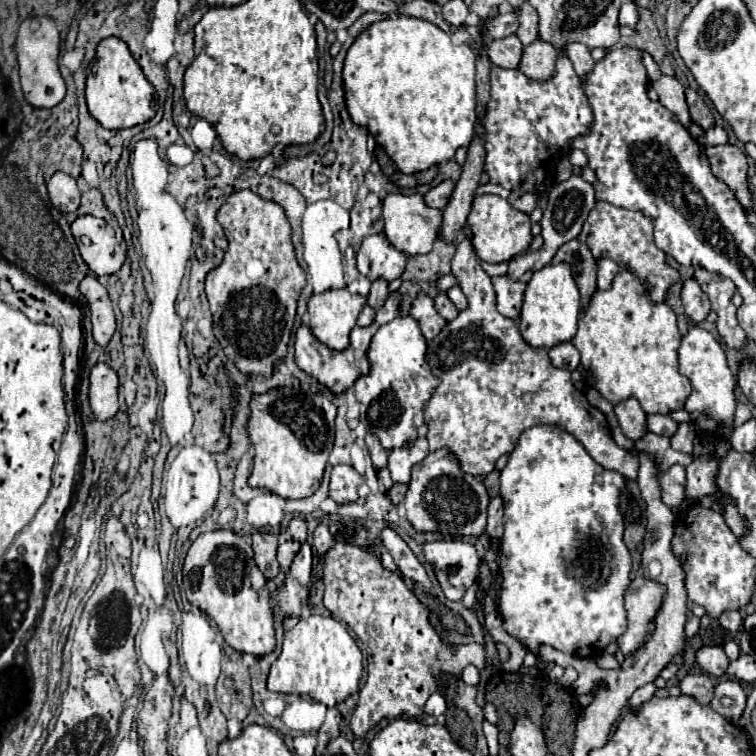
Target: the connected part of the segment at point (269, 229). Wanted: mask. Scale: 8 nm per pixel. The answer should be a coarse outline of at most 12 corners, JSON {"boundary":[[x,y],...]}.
{"boundary":[[283,208],[217,212],[213,334],[247,376],[285,358],[305,286]]}

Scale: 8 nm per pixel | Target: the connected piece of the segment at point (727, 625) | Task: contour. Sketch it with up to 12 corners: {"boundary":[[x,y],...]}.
{"boundary":[[727,610],[719,622],[729,632],[739,632],[743,618],[737,610]]}

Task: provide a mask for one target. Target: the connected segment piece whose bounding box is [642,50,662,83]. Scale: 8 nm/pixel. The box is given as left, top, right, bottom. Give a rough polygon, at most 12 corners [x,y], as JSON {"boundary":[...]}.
{"boundary":[[643,50],[642,62],[650,83],[662,74],[658,64],[647,50]]}

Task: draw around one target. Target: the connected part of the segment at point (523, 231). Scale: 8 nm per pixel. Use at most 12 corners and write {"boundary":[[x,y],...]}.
{"boundary":[[495,194],[475,196],[467,226],[491,264],[525,254],[529,216]]}

